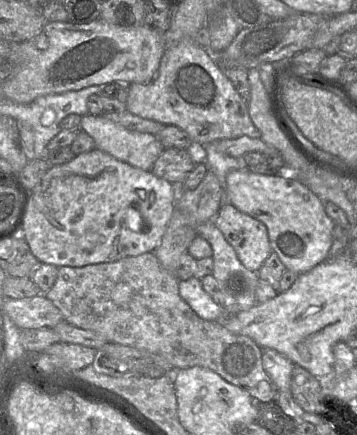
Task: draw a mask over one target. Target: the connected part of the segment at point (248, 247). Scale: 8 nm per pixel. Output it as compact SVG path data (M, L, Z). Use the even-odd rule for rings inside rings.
M232 204L223 205L214 222L243 265L258 272L273 251L266 225Z

